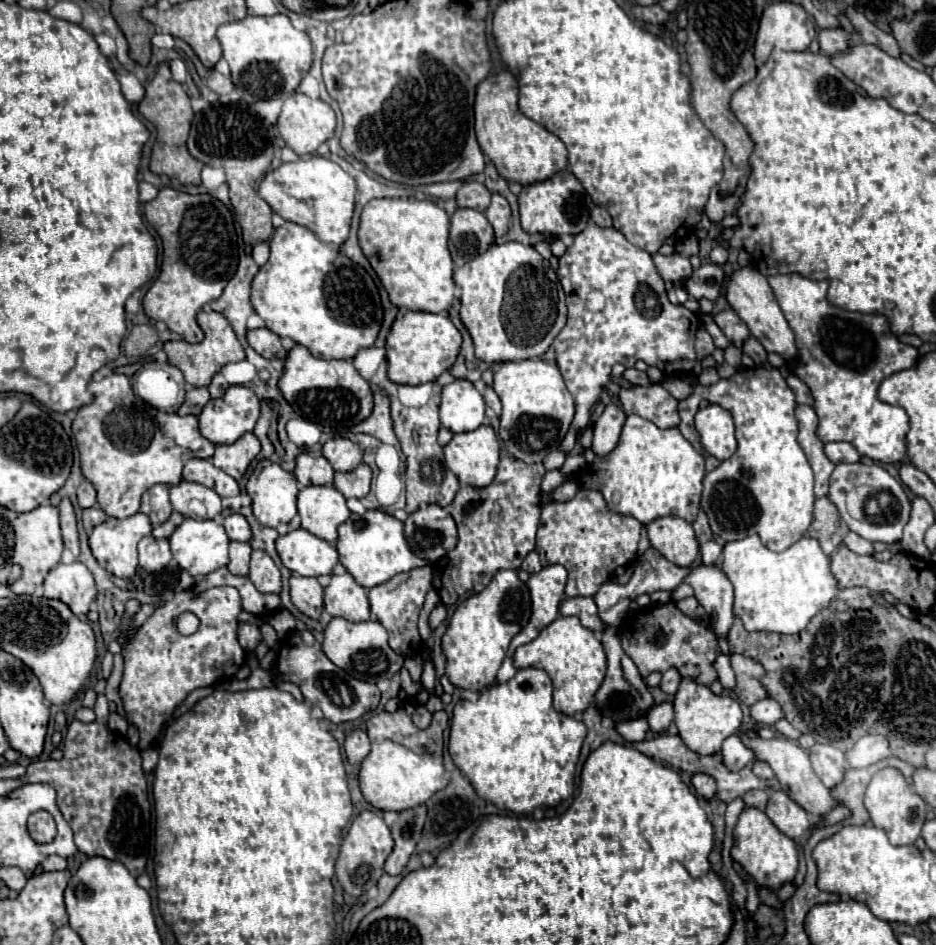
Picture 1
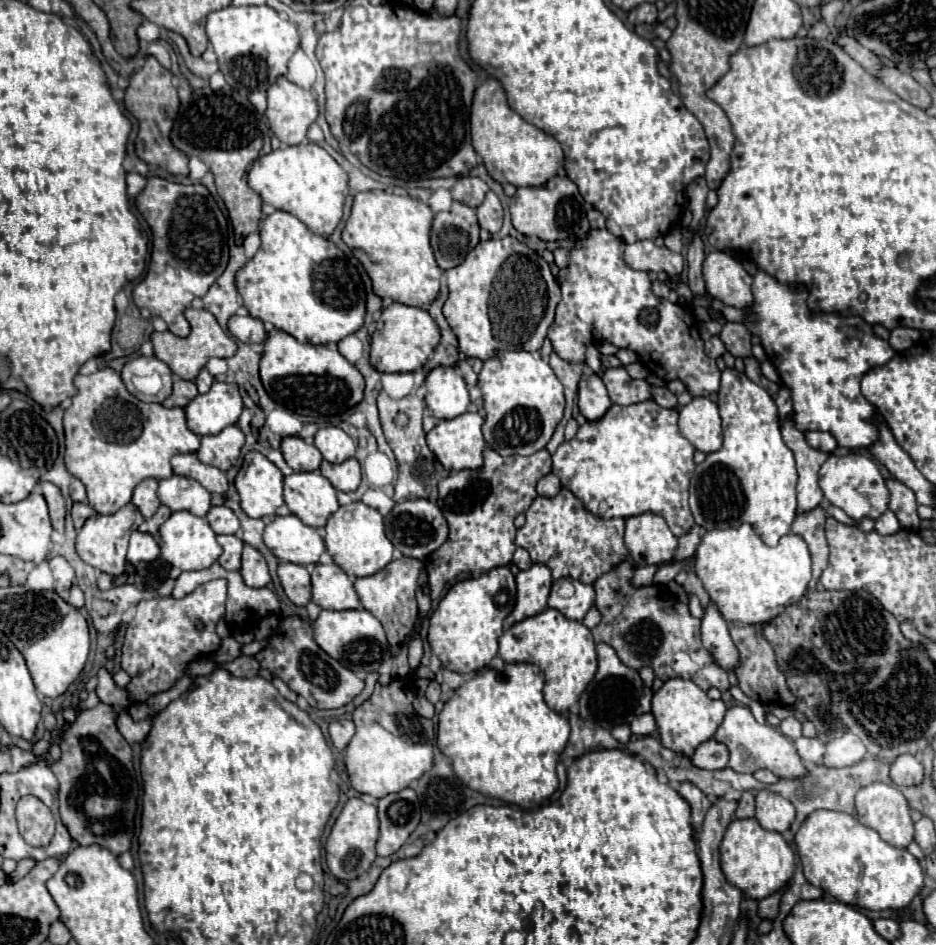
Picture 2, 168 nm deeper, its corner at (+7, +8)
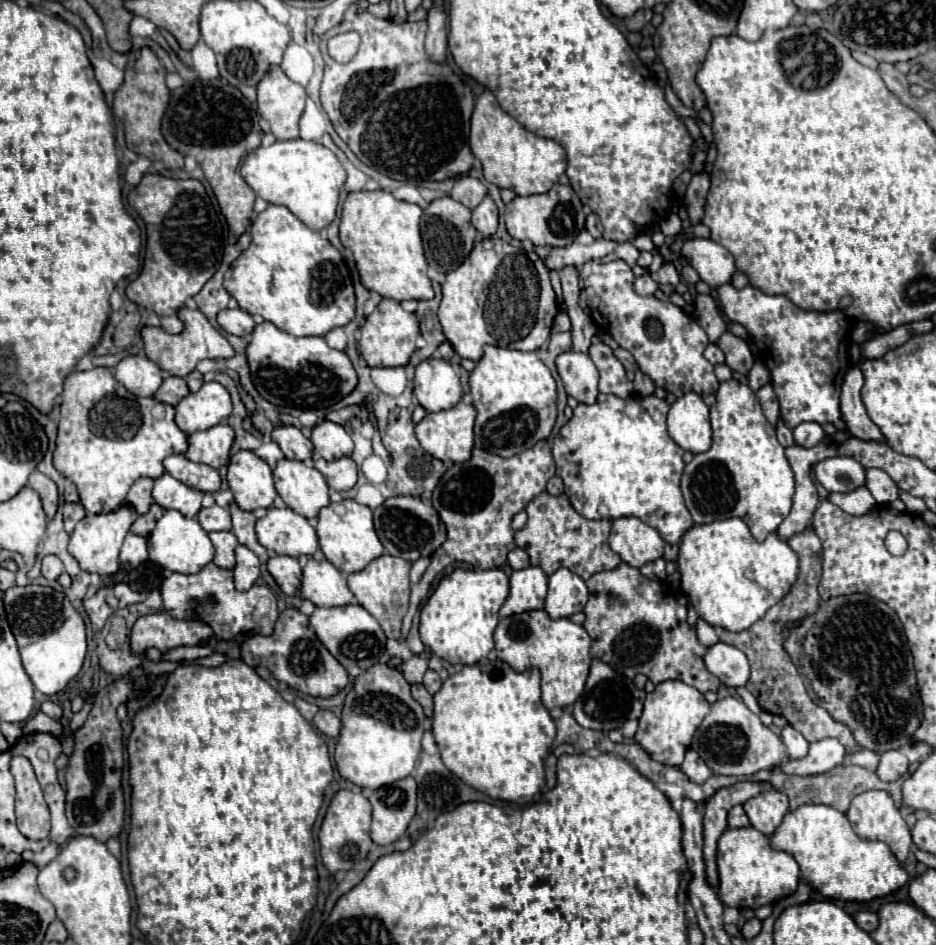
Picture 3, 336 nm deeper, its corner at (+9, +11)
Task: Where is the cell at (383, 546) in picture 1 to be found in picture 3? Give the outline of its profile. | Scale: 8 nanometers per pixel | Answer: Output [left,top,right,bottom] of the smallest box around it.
[316,499,384,575]

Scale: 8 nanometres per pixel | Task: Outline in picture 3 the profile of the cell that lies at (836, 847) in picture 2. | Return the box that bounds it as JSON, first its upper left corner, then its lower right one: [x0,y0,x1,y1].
[770,805,910,901]

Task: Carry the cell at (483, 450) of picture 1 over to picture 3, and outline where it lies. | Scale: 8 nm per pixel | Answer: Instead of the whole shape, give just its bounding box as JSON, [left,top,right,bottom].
[416,403,476,463]

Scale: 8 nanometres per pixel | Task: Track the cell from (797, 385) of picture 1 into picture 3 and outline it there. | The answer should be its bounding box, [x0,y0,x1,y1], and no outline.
[776,417,794,447]

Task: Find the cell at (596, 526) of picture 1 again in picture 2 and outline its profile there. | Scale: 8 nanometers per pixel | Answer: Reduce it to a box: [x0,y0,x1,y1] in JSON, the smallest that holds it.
[516,488,628,584]

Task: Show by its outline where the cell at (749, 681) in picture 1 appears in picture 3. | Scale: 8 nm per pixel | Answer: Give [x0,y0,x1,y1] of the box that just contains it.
[720,525,856,749]

